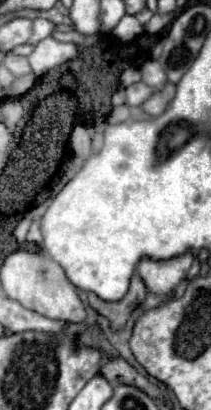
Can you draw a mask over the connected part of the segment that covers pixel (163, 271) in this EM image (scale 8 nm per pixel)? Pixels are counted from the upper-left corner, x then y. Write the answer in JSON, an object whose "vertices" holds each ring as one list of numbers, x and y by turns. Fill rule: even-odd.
{"vertices":[[185,252,183,256,165,260,165,262,153,262,153,260,141,260,137,264,137,274,145,282,147,290,157,296,171,296,175,288,185,280,189,268,193,262,193,254]]}

